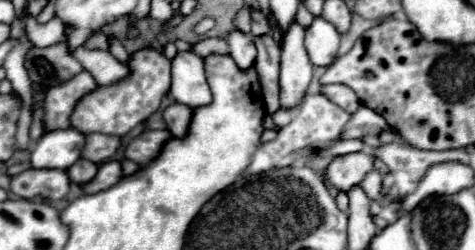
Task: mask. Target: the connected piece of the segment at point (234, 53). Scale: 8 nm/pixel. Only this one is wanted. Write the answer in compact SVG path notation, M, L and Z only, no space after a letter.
M238 29L230 31L226 35L226 41L228 41L228 47L230 47L230 57L236 61L236 65L240 69L248 69L252 63L254 63L254 39Z

